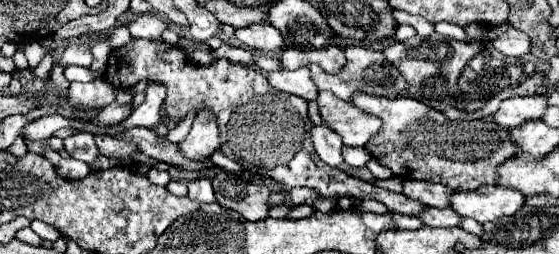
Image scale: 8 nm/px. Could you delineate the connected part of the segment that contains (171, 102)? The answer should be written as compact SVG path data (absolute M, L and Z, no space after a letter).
M131 39L127 45L113 49L109 55L109 63L105 69L105 81L111 83L115 89L131 89L139 81L155 81L165 85L167 97L163 101L165 113L173 123L179 123L187 113L195 111L205 111L209 109L215 113L217 123L219 123L219 137L221 137L221 151L227 155L231 161L249 165L255 169L255 173L265 175L277 183L283 183L287 189L293 187L309 187L313 191L319 191L321 197L355 197L355 199L375 199L383 203L389 211L393 213L403 213L403 215L419 215L425 205L419 201L413 201L401 193L391 193L385 189L375 187L373 183L355 179L341 169L327 167L321 163L321 159L315 155L313 145L311 145L311 127L313 123L309 121L307 115L307 101L289 93L275 91L263 73L259 73L253 67L245 67L239 63L231 63L227 59L217 59L209 67L197 67L189 55L179 47L179 45L169 45L165 41L149 41L149 39Z

